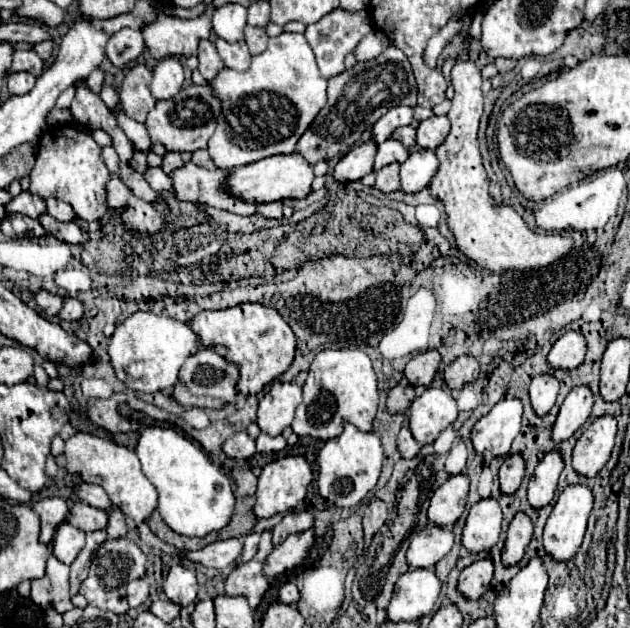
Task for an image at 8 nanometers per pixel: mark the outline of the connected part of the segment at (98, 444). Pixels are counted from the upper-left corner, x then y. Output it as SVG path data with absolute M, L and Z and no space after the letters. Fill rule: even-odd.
M76 432L70 440L66 440L64 456L68 474L78 474L86 484L102 486L108 492L110 500L122 510L122 514L134 518L136 522L146 520L158 506L158 492L144 476L134 450L128 450L126 446L120 446L108 438L98 438L88 432Z

